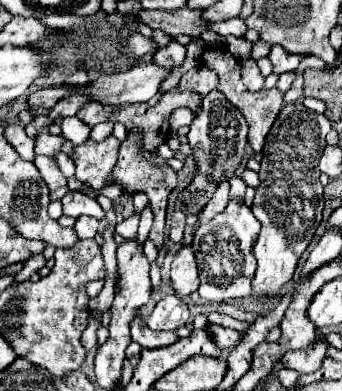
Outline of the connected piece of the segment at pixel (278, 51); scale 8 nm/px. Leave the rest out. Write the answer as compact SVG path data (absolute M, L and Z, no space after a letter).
M273 45L269 55L269 61L273 63L273 73L287 73L287 71L295 71L305 55L295 55L288 53L281 45Z

